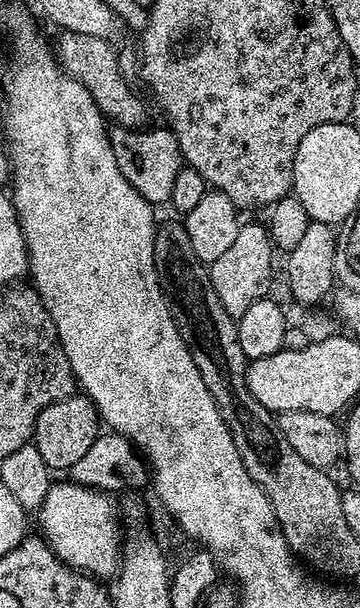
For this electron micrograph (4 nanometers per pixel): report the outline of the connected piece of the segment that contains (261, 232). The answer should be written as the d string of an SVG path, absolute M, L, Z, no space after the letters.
M249 222L238 225L235 240L208 267L209 279L215 288L215 296L219 296L219 304L227 308L227 312L235 320L240 318L255 300L266 297L270 293L269 281L273 278L273 254L275 247L272 240L269 239L268 229L257 222Z

